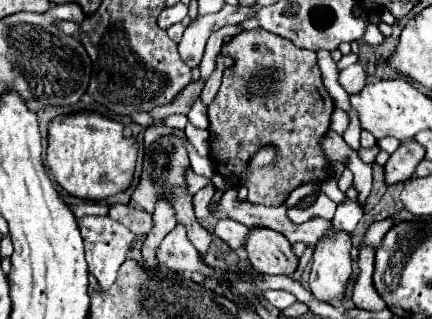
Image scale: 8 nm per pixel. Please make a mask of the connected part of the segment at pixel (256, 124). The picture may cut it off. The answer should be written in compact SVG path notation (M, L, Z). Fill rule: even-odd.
M243 31L231 37L221 51L235 63L225 69L223 83L209 105L215 173L237 185L245 183L251 203L273 207L285 203L289 193L299 185L325 181L331 171L321 149L321 139L329 131L335 105L323 85L315 53L293 47L289 39L269 31ZM265 143L273 143L279 149L275 163L259 171L247 171L253 153Z

